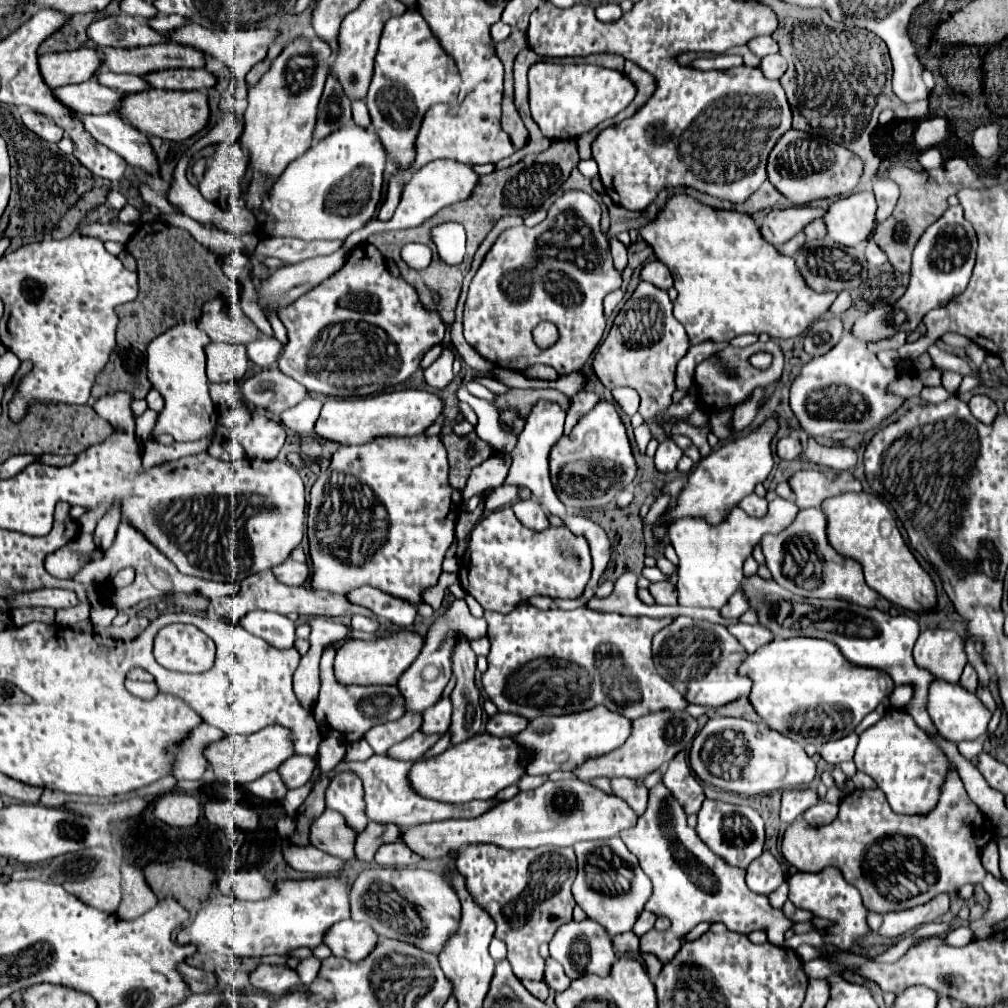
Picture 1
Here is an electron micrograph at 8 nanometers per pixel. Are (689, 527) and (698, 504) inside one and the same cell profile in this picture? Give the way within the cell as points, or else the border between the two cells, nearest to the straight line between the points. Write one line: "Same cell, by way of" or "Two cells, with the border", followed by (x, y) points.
Two cells, with the border (667, 538), (669, 527), (679, 519), (700, 517), (709, 525), (715, 526), (723, 522), (729, 516), (729, 513), (739, 506)

